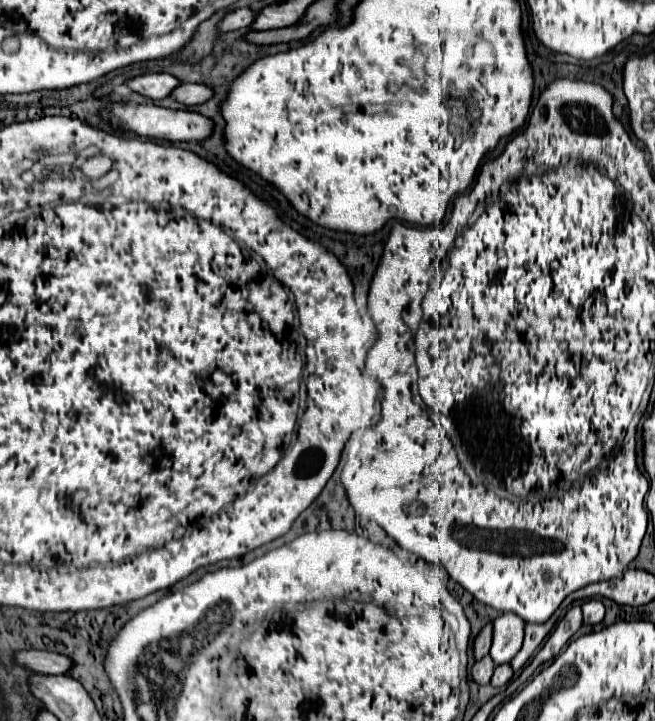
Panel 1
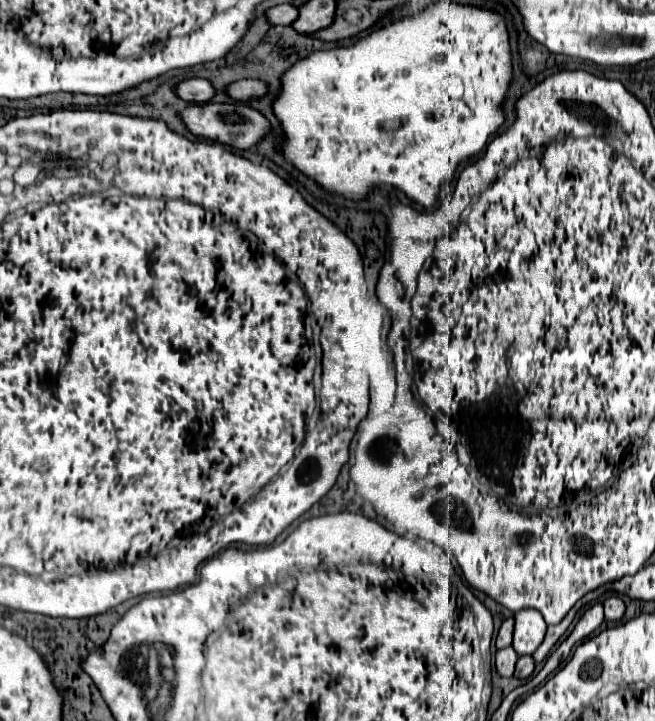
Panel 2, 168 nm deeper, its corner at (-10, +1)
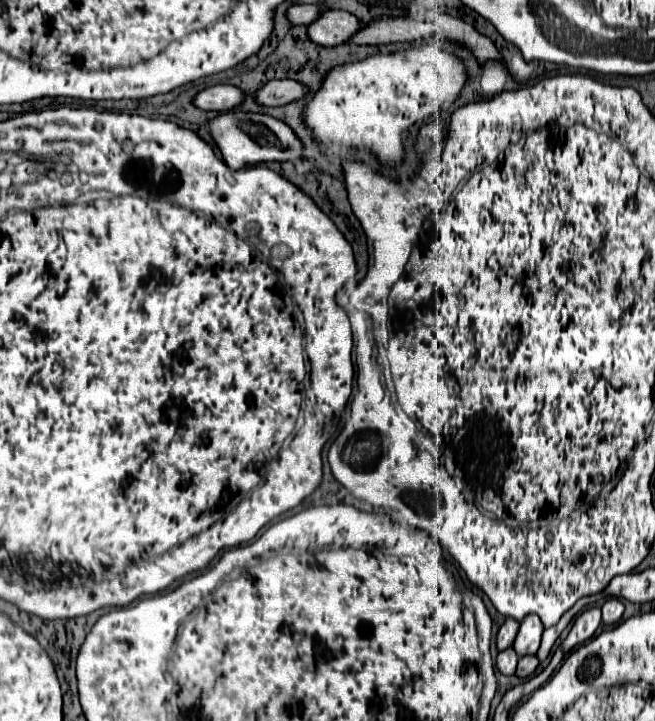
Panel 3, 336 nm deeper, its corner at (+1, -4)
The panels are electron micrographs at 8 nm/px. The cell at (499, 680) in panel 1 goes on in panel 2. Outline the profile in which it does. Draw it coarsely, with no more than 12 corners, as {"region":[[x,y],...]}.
{"region":[[522,656],[516,662],[514,676],[524,680],[534,672],[534,660]]}

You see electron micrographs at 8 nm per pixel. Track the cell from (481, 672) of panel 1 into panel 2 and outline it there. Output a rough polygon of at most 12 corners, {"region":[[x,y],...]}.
{"region":[[512,648],[496,652],[498,674],[510,678],[518,660]]}

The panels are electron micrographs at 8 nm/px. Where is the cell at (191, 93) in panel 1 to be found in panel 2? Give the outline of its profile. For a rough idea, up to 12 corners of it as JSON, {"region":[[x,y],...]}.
{"region":[[238,80],[224,92],[236,102],[266,94],[260,80]]}

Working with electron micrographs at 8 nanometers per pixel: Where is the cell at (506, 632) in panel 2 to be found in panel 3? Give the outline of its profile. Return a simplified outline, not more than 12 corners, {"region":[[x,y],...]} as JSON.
{"region":[[513,619],[501,625],[497,633],[497,649],[511,647],[519,623]]}

